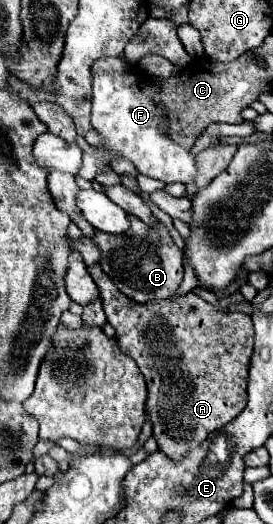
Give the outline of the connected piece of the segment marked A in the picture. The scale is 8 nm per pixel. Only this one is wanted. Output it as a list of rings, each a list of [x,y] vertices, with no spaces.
[[[91,266],[89,268],[89,274],[91,278],[95,280],[95,284],[99,286],[99,292],[101,292],[101,302],[103,302],[103,310],[105,314],[109,316],[107,322],[115,328],[115,340],[119,344],[119,350],[127,356],[131,356],[141,374],[145,376],[145,382],[147,382],[147,402],[145,402],[145,410],[149,414],[149,420],[153,424],[153,436],[159,444],[159,450],[165,454],[165,456],[171,456],[173,460],[181,460],[191,448],[199,446],[207,434],[223,428],[225,424],[229,424],[237,414],[243,412],[243,408],[247,406],[247,374],[249,374],[249,360],[251,360],[251,354],[253,354],[253,324],[251,324],[251,316],[243,314],[243,312],[231,312],[231,310],[217,310],[213,306],[209,306],[209,302],[201,300],[199,296],[195,296],[193,292],[187,292],[183,296],[177,296],[177,298],[167,298],[167,300],[149,300],[147,304],[139,304],[127,296],[123,296],[123,292],[119,292],[119,288],[115,288],[115,284],[111,282],[111,278],[99,268],[99,266]]]

